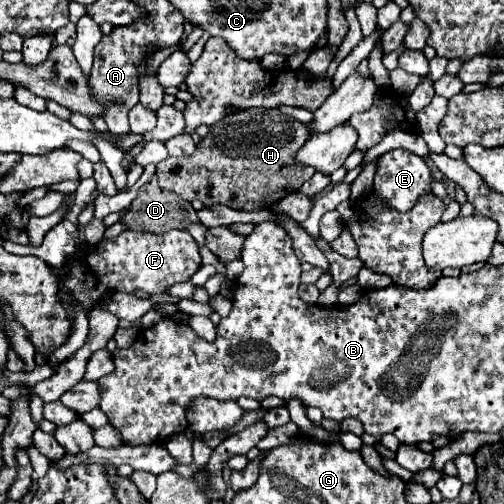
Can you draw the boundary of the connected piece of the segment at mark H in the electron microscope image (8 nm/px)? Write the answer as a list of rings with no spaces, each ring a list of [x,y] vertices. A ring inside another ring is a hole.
[[[244,109],[212,125],[192,157],[180,161],[176,157],[164,159],[156,167],[156,177],[162,189],[174,191],[186,201],[200,199],[206,207],[228,205],[238,211],[270,209],[314,175],[312,167],[300,167],[292,161],[296,149],[308,137],[306,123],[282,115],[278,109]]]

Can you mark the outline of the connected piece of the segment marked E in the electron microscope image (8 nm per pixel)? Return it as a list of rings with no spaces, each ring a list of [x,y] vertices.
[[[394,149],[378,157],[376,161],[376,175],[374,175],[374,189],[372,189],[372,203],[380,205],[384,209],[394,209],[400,213],[410,211],[424,195],[432,193],[432,183],[436,179],[432,177],[430,167],[426,161],[414,153],[408,153],[406,149]]]

